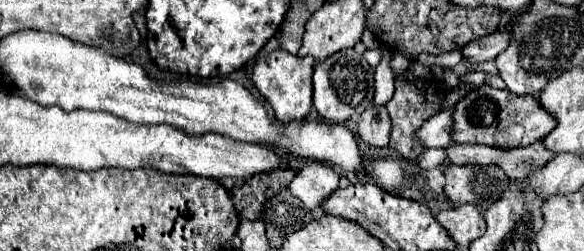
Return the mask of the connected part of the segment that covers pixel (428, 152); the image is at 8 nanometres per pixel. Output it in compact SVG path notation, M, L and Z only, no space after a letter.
M425 149L417 159L417 165L421 169L431 169L443 165L443 161L445 161L445 149Z

